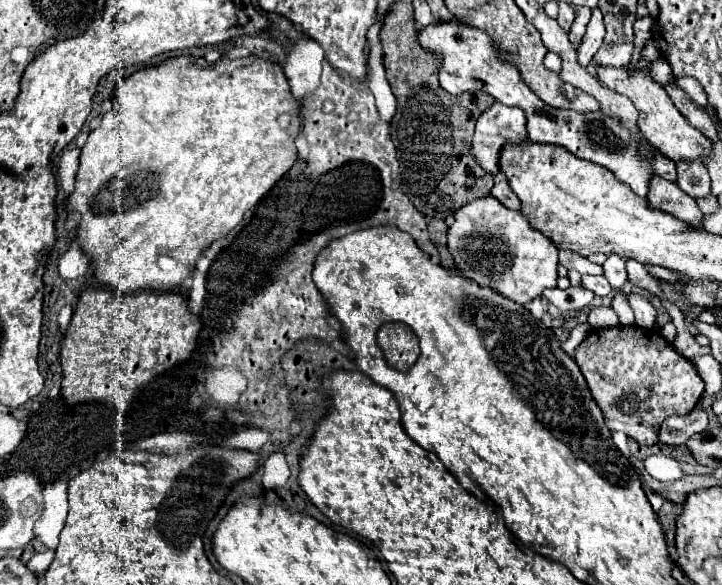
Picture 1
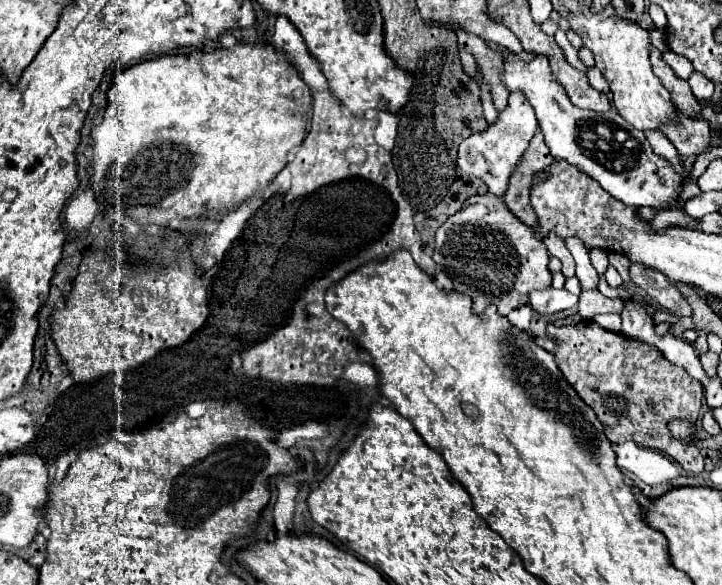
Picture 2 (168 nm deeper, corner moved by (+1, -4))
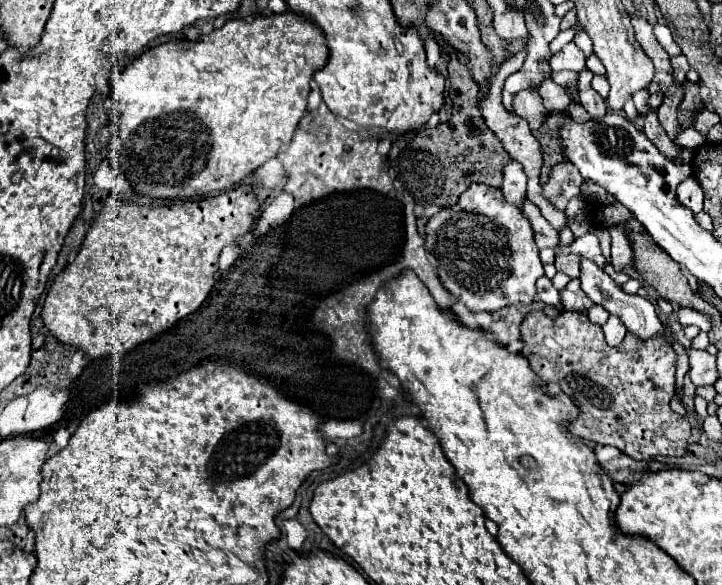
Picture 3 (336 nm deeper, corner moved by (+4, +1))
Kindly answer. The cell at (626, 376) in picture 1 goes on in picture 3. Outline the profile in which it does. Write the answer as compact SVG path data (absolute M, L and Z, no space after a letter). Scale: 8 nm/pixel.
M568 310L556 318L548 318L544 312L528 312L520 328L524 340L522 354L530 360L532 370L544 382L558 384L560 390L566 392L580 408L580 416L572 422L574 436L596 444L616 446L636 460L648 460L654 456L682 458L688 454L688 438L692 430L690 422L684 416L672 412L668 406L676 390L676 352L674 348L668 348L664 340L640 340L628 332L622 344L612 348L604 340L602 328L588 320L588 314Z

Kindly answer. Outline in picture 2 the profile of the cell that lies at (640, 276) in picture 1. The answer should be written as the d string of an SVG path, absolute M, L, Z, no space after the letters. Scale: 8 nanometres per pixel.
M609 253L609 265L613 265L625 283L629 283L629 261L619 253Z

